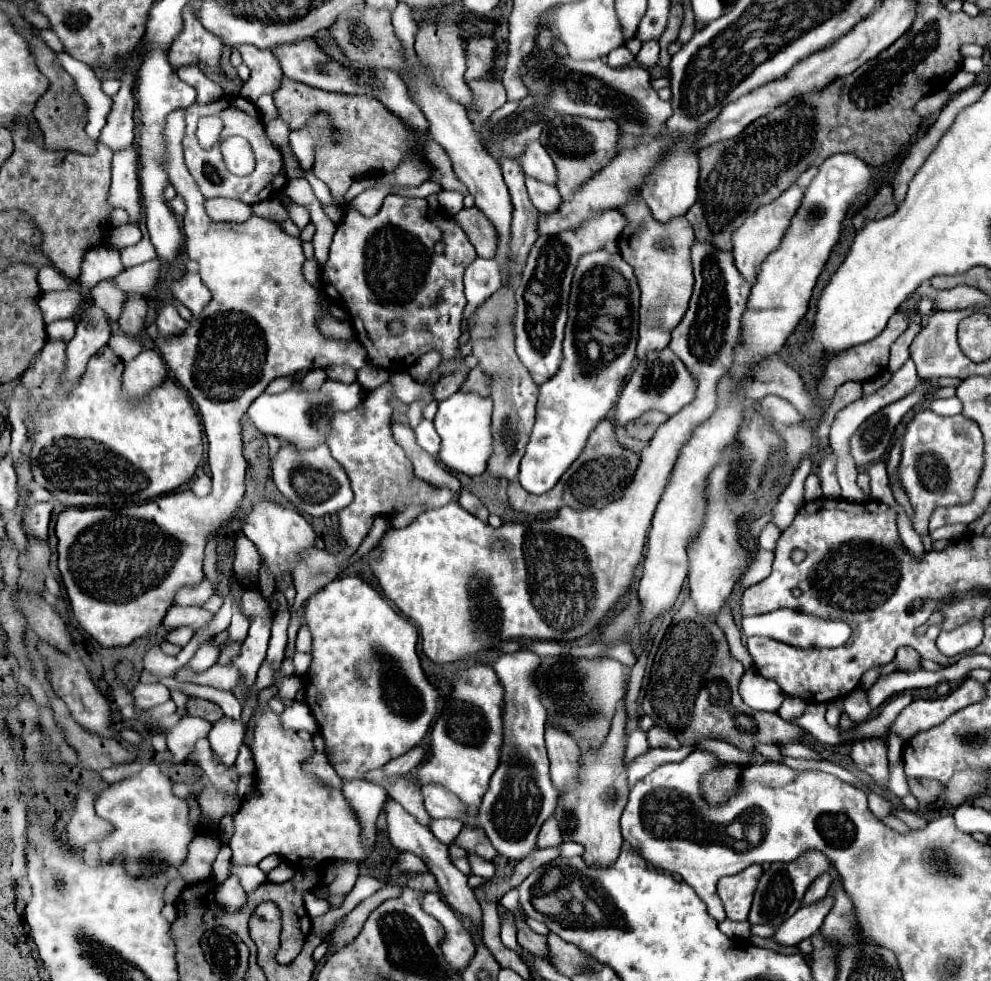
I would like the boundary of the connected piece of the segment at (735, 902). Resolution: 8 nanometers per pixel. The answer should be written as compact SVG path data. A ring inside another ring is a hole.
M753 864L735 876L723 876L717 882L717 894L725 904L729 920L747 920L757 882L763 874L761 864Z

